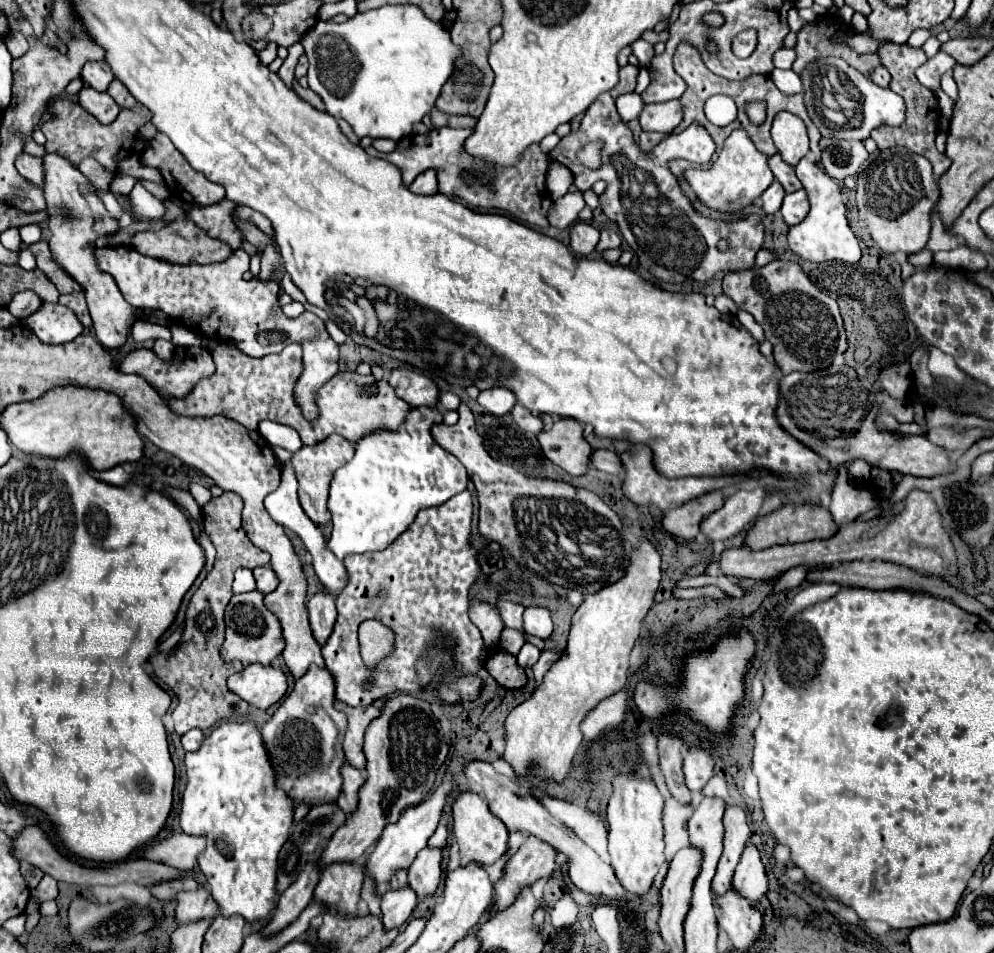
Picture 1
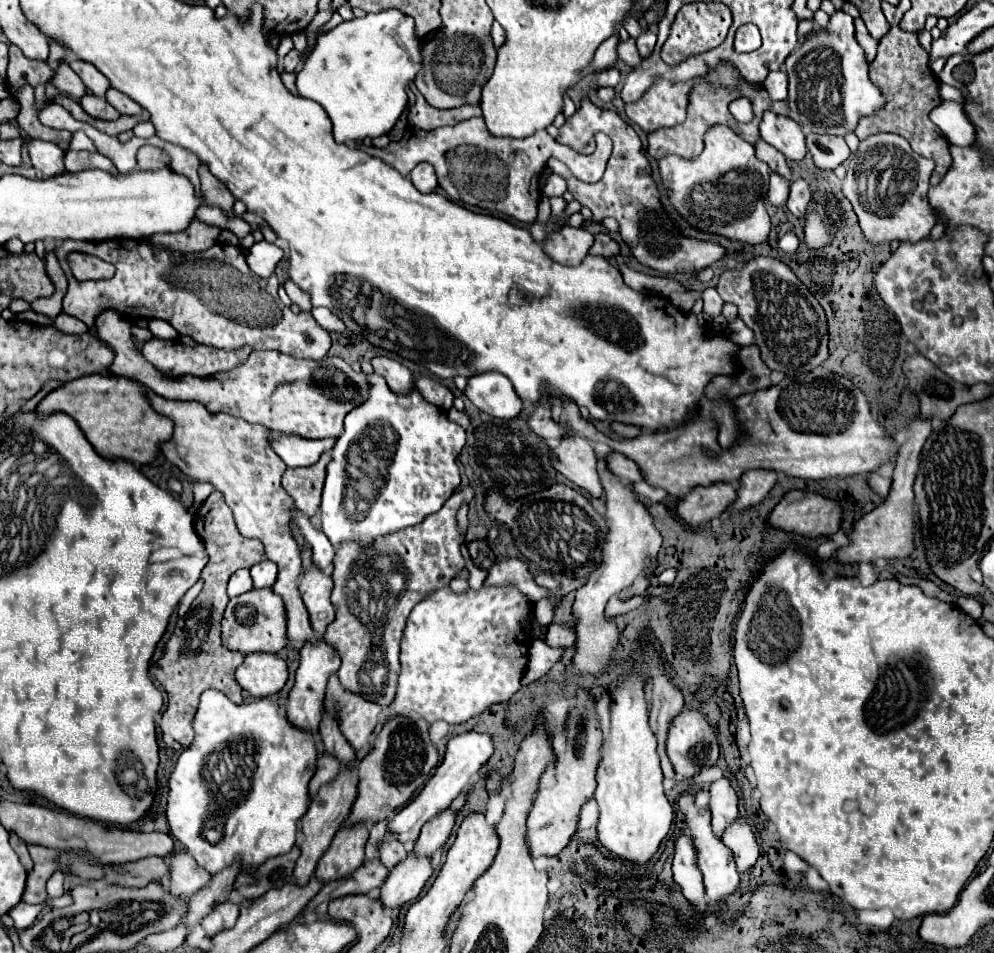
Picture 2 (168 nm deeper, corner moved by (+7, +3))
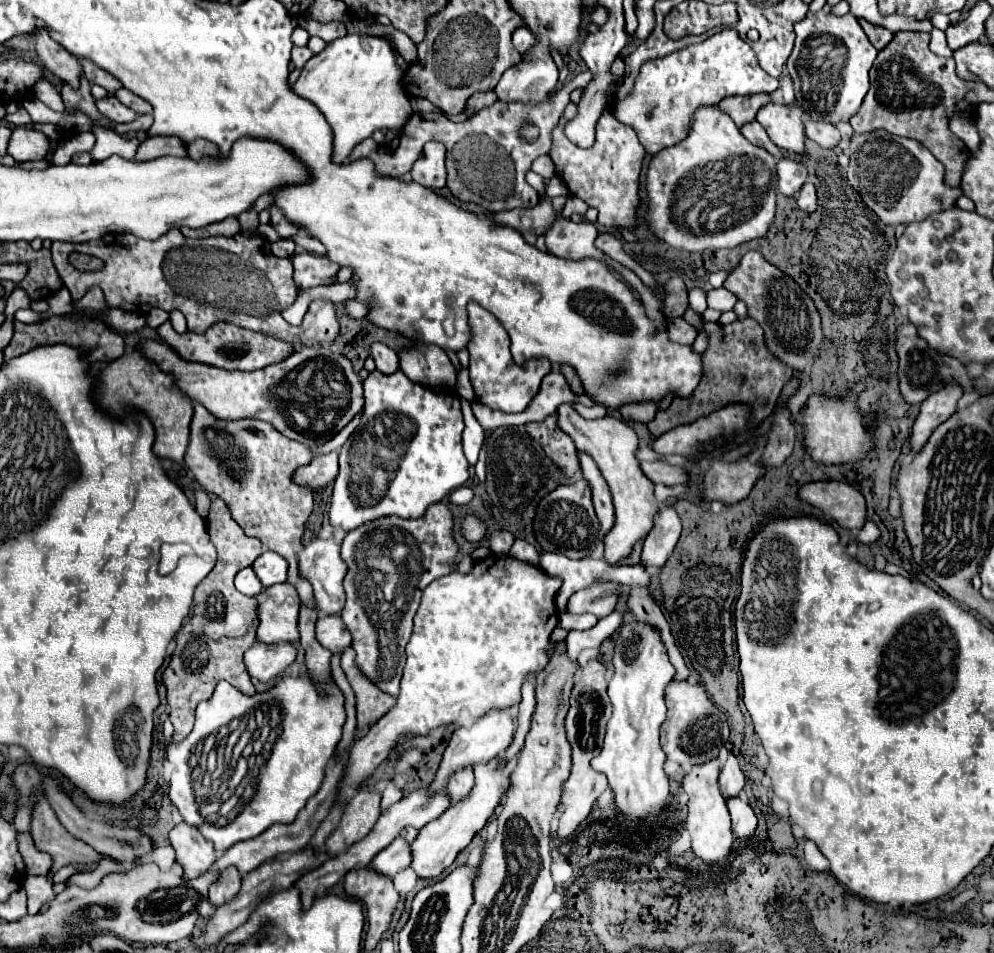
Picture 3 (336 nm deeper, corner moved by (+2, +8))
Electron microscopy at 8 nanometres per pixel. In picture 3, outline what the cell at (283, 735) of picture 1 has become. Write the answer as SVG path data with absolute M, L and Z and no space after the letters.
M320 615L316 621L316 639L322 647L326 647L332 655L344 653L344 649L352 643L350 633L338 615Z

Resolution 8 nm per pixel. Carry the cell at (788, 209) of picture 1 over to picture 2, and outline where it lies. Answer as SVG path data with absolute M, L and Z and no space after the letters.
M795 180L791 184L791 194L789 194L789 200L787 200L787 208L791 210L791 214L795 214L797 218L805 216L805 210L807 210L807 204L811 200L811 188L805 180Z

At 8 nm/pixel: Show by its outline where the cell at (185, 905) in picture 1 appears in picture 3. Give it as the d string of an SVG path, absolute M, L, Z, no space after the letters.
M180 823L170 831L170 843L176 851L176 863L182 865L186 879L200 877L216 861L212 843L202 839L202 835L186 823Z

